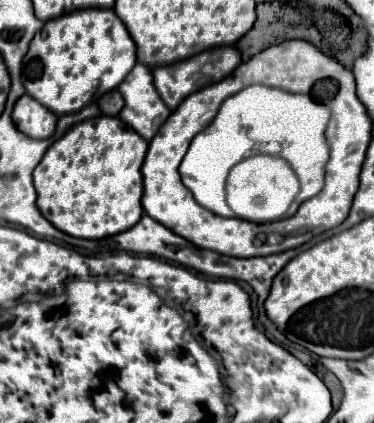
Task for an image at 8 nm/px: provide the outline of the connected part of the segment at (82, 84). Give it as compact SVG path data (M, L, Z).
M80 9L46 21L34 35L22 63L28 95L52 113L76 113L116 89L136 65L136 45L114 9Z

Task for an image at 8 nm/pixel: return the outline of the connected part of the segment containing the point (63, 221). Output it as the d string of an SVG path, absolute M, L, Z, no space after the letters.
M100 115L96 119L82 121L74 125L62 139L52 143L38 167L34 169L34 187L38 193L38 207L42 215L54 223L66 235L80 239L106 239L134 227L144 209L140 205L142 197L142 161L146 157L148 143L132 131L120 117Z

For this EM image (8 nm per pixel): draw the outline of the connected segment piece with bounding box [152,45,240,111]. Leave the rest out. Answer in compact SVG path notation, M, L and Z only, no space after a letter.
M224 45L224 47L214 47L208 51L202 51L190 59L174 63L174 65L156 67L156 69L152 69L152 75L154 75L154 85L160 93L160 97L174 111L190 93L196 93L206 85L218 83L220 79L228 77L238 65L240 65L240 51L234 45Z

